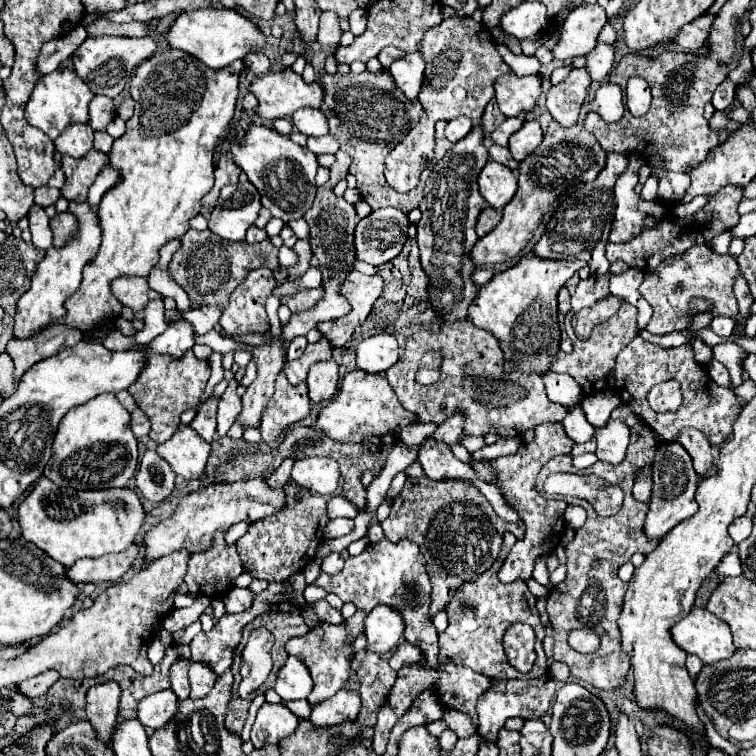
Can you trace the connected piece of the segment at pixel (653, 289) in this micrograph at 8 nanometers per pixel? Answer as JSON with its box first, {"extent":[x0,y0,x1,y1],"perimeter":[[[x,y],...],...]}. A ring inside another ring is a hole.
{"extent":[639,247,739,335],"perimeter":[[[691,247],[679,257],[663,259],[661,265],[653,271],[645,273],[645,279],[639,287],[641,295],[651,303],[653,317],[647,325],[647,331],[653,335],[665,335],[671,331],[687,331],[695,313],[691,313],[689,303],[695,297],[707,299],[711,307],[707,309],[713,317],[737,317],[739,307],[733,293],[735,277],[739,275],[739,265],[731,255],[717,255],[709,247]]]}

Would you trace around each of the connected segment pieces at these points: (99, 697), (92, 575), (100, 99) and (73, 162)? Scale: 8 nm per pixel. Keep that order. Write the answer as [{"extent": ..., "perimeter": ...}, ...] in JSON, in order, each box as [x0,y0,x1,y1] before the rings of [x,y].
[{"extent":[87,681,121,745],"perimeter":[[[115,681],[103,683],[99,687],[91,687],[87,693],[87,719],[99,733],[99,739],[107,745],[111,745],[111,737],[115,731],[115,725],[119,725],[117,719],[117,701],[119,701],[121,689],[115,685]]]},{"extent":[67,545,139,583],"perimeter":[[[131,545],[123,553],[103,555],[99,559],[79,559],[67,575],[75,583],[115,583],[139,559],[139,547]]]},{"extent":[89,95,115,131],"perimeter":[[[97,95],[91,101],[91,113],[89,113],[89,121],[93,131],[105,131],[105,127],[115,119],[115,103],[111,97],[105,95]]]},{"extent":[61,149,109,203],"perimeter":[[[91,149],[91,153],[87,153],[87,157],[83,159],[73,159],[63,155],[61,163],[63,163],[67,181],[61,189],[61,195],[69,201],[79,201],[79,203],[87,201],[87,191],[97,179],[97,175],[103,171],[107,161],[109,161],[107,153],[101,153],[95,149]]]}]

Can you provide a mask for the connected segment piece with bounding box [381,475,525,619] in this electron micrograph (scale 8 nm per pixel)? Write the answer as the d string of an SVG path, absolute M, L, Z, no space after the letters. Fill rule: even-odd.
M425 475L405 481L403 491L391 501L391 513L381 527L389 541L407 537L409 541L415 541L425 555L427 573L433 583L429 619L433 619L435 613L445 611L451 597L467 583L459 575L483 573L495 563L505 531L511 531L517 539L525 535L523 525L503 521L485 495L473 485L461 479L433 481Z

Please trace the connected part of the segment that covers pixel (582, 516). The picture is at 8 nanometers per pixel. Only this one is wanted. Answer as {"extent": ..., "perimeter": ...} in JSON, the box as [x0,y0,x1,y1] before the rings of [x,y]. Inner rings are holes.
{"extent":[565,505,587,529],"perimeter":[[[569,505],[567,507],[567,511],[565,511],[565,523],[567,523],[567,527],[579,529],[579,527],[583,527],[585,519],[587,519],[587,513],[585,513],[583,507],[579,507],[579,505]]]}

